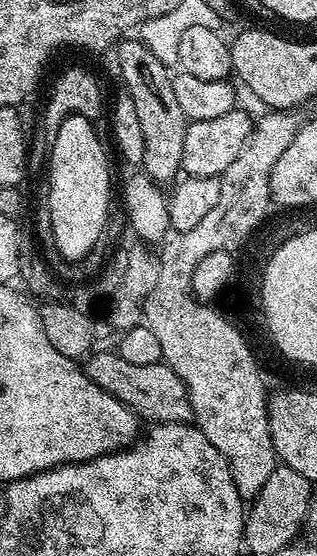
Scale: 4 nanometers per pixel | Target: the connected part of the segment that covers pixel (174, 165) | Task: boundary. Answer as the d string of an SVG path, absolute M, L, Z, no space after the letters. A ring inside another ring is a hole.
M123 38L117 44L116 52L118 51L120 71L126 83L125 90L134 99L138 123L142 126L142 169L156 184L171 184L177 180L182 169L182 143L189 122L178 105L178 95L172 86L173 76L169 68L154 55L152 49L145 45L141 38L130 38Z

